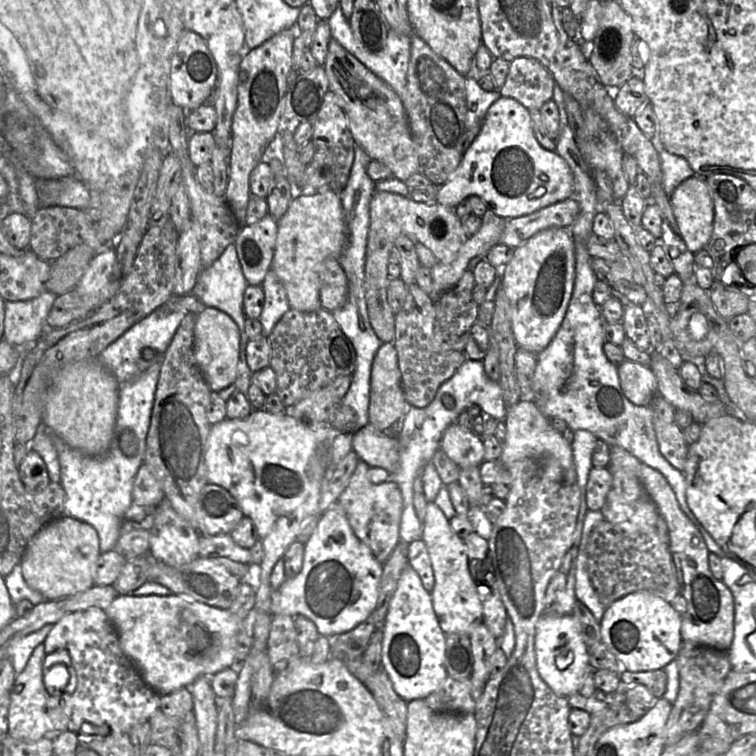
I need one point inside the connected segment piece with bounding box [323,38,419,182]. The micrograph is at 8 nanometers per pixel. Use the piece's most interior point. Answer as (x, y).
(377, 119)

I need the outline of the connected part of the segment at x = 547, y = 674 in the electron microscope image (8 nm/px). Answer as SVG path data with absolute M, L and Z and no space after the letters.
M571 613L566 615L542 614L536 623L535 631L535 656L537 671L542 680L558 696L568 697L579 689L588 671L592 671L589 666L587 646L585 645L578 620Z

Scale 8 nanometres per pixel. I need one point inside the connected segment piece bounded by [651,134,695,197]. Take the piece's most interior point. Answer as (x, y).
(675, 169)

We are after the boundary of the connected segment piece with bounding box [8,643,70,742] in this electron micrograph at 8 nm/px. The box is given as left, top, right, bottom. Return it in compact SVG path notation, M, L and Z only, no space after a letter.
M44 643L32 652L24 670L15 676L10 692L8 734L17 740L35 742L43 737L70 730L70 719L49 694L44 679Z

